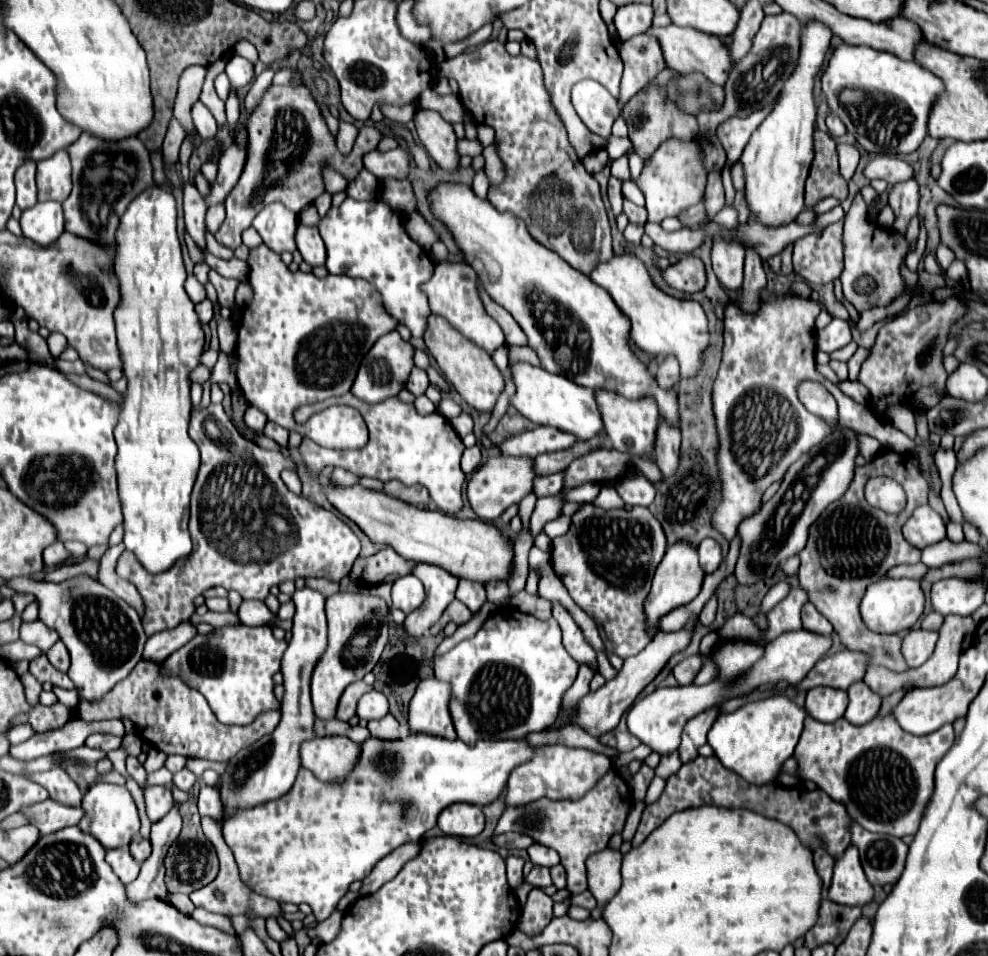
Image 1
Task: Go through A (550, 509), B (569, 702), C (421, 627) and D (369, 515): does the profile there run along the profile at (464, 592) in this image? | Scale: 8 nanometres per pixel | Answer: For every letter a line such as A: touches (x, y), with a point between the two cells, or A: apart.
A: apart
B: apart
C: touches (456, 587)
D: touches (472, 579)

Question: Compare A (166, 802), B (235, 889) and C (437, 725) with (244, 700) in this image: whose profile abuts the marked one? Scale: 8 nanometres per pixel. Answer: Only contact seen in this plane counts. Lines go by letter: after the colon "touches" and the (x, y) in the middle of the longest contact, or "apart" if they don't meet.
A: apart
B: apart
C: apart

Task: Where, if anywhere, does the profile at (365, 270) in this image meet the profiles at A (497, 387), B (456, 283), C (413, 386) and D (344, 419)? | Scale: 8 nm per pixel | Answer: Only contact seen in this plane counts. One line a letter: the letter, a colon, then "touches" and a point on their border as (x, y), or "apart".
A: touches (427, 325)
B: touches (424, 292)
C: apart
D: touches (374, 287)

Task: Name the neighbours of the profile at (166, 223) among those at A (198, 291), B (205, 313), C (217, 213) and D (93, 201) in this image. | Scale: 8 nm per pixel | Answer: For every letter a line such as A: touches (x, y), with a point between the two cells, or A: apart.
A: touches (186, 292)
B: touches (197, 315)
C: apart
D: touches (125, 211)

